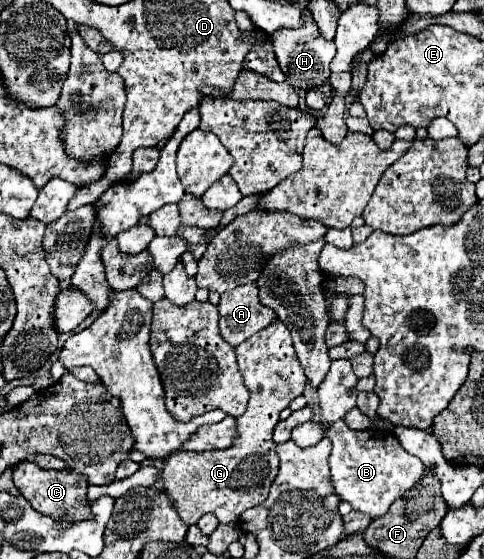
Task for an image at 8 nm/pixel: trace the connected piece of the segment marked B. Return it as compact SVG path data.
M344 359L332 361L326 379L318 387L320 425L324 427L326 437L332 441L332 453L328 465L330 465L334 493L342 501L348 501L354 511L378 519L388 511L388 507L396 499L400 499L422 479L424 465L418 457L402 449L394 433L380 429L380 438L378 438L374 436L374 431L354 431L344 423L344 415L348 413L348 409L356 407L356 395L358 395L356 383L358 377L352 373L350 361Z

